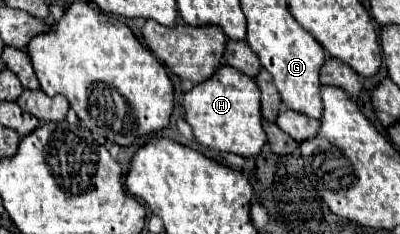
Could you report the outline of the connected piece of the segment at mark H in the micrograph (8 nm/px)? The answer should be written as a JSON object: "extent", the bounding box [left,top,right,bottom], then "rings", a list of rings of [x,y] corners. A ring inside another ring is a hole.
{"extent":[182,64,266,156],"rings":[[[224,64],[208,80],[188,90],[184,94],[182,106],[186,114],[184,118],[192,126],[198,144],[240,156],[260,154],[266,142],[266,134],[262,130],[262,116],[260,116],[260,90],[250,76]]]}

